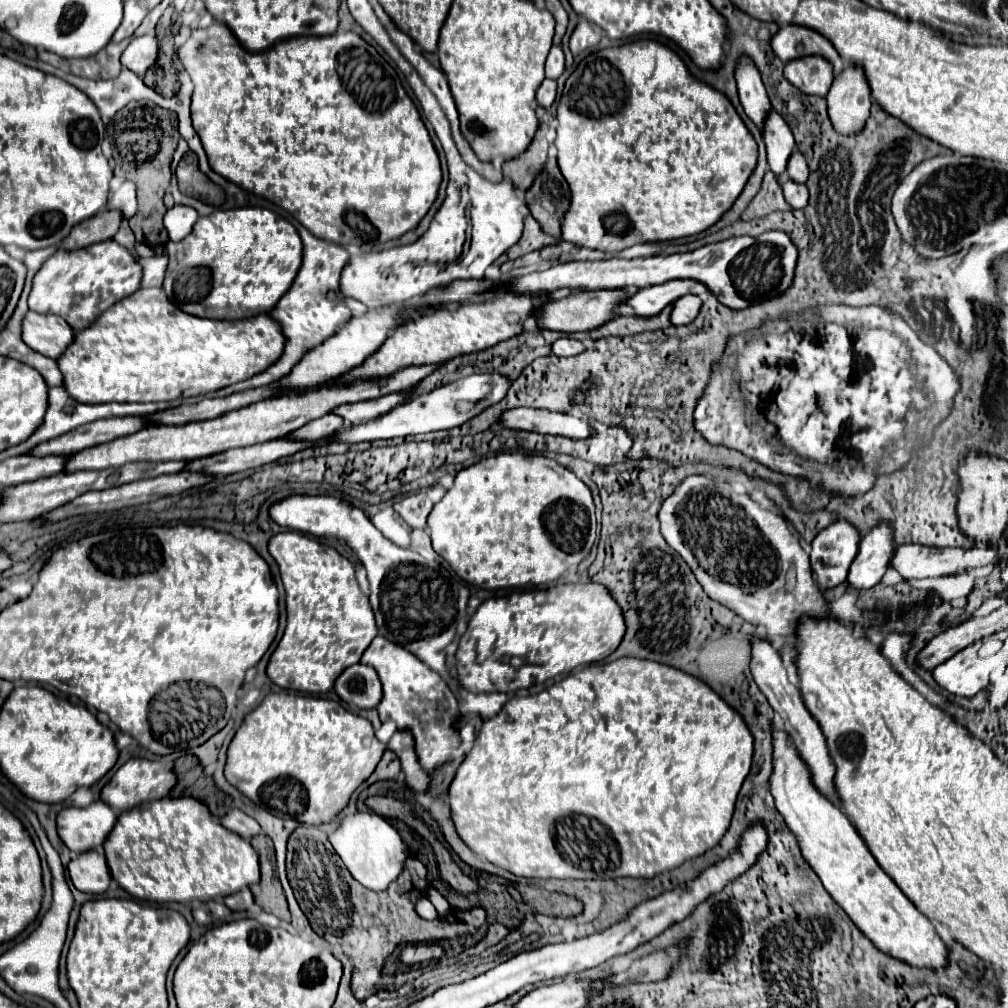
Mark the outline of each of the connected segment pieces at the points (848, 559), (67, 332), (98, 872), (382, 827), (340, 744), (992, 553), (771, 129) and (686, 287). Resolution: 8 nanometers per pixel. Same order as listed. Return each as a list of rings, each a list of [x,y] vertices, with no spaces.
[[[834,521],[812,541],[810,565],[820,591],[840,585],[858,553],[858,531],[848,521]]]
[[[28,311],[22,323],[22,337],[38,353],[58,359],[72,345],[74,329],[62,317]]]
[[[86,851],[72,859],[68,865],[68,873],[76,889],[94,895],[104,893],[112,881],[106,857],[96,851]]]
[[[356,813],[344,817],[340,827],[330,835],[330,843],[342,857],[352,877],[372,891],[386,891],[388,885],[402,873],[404,861],[408,857],[406,843],[398,831],[376,813]]]
[[[270,693],[244,717],[228,747],[224,773],[230,785],[272,815],[322,825],[348,805],[352,793],[374,773],[386,747],[395,747],[407,784],[425,792],[430,778],[418,763],[410,731],[397,732],[388,743],[382,743],[374,737],[370,721],[346,711],[336,701]]]
[[[896,545],[894,547],[894,555],[890,559],[890,567],[896,569],[902,579],[910,581],[910,579],[924,579],[924,577],[944,577],[944,575],[954,575],[954,573],[962,573],[968,569],[976,569],[988,563],[1000,561],[1000,557],[996,557],[996,549],[932,549],[932,547],[924,547],[924,545]]]
[[[772,109],[768,117],[764,119],[764,129],[762,137],[768,149],[768,165],[776,175],[782,175],[786,171],[786,161],[790,153],[794,151],[794,137],[780,113]]]
[[[672,279],[672,281],[666,281],[664,285],[652,285],[646,289],[638,289],[632,297],[628,297],[624,307],[626,307],[626,313],[632,307],[632,313],[636,313],[638,317],[652,317],[652,315],[658,315],[668,303],[688,293],[704,297],[710,291],[704,283],[696,279]]]

